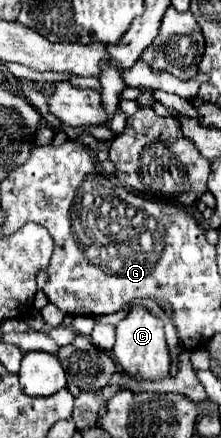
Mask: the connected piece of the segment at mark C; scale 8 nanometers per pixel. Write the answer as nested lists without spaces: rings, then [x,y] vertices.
[[[132,306],[116,324],[116,344],[112,348],[114,360],[118,362],[120,370],[136,376],[138,380],[164,380],[170,370],[170,354],[168,344],[164,338],[164,322],[154,316],[146,306]]]

